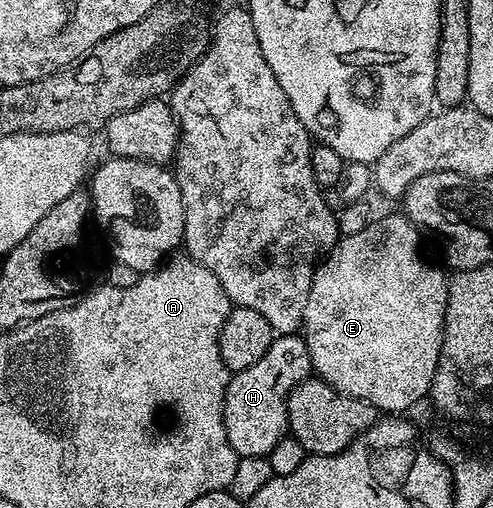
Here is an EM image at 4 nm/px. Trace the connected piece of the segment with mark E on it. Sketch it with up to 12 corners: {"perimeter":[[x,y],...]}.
{"perimeter":[[392,211],[316,267],[315,376],[381,414],[432,392],[448,277]]}

